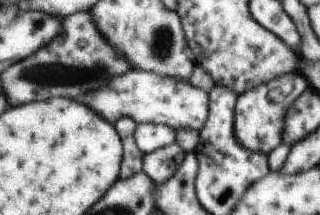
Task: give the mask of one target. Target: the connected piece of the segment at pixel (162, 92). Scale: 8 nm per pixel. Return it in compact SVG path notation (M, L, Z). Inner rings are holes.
M135 68L115 76L105 87L89 92L83 97L83 103L113 125L123 116L129 116L137 124L165 124L174 130L183 128L200 132L209 115L209 93L187 80L176 80Z

